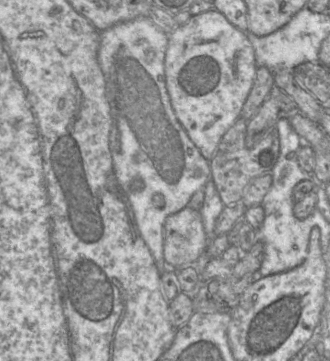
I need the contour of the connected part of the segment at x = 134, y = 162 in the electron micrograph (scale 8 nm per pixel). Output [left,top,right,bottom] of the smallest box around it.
[97,17,210,274]

